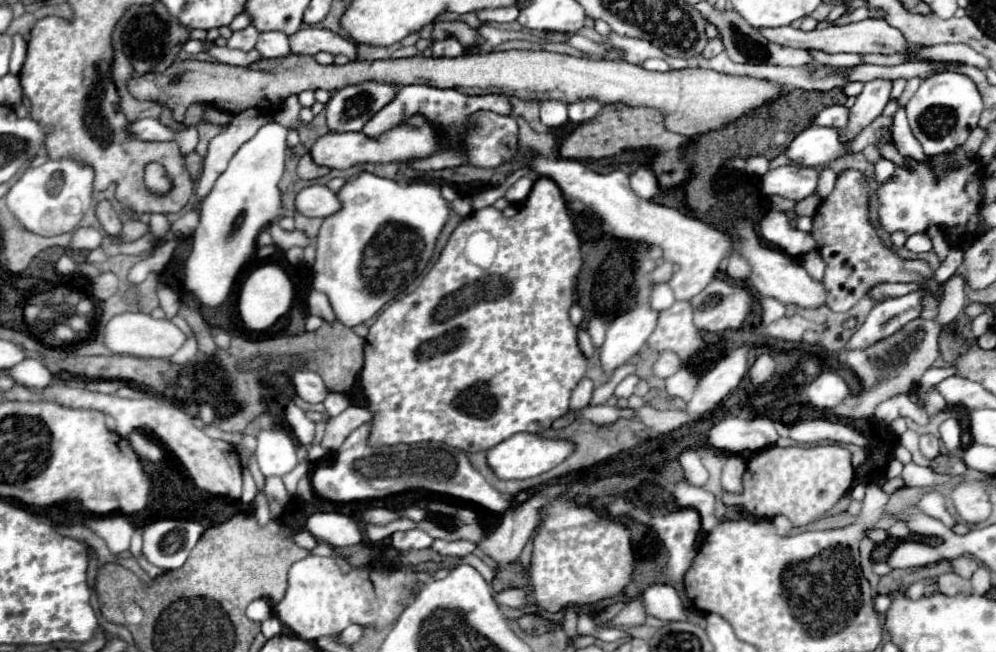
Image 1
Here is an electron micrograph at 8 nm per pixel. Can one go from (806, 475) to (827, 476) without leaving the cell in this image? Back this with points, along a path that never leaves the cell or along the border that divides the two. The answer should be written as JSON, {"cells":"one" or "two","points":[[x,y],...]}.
{"cells":"one","points":[[819,470]]}

